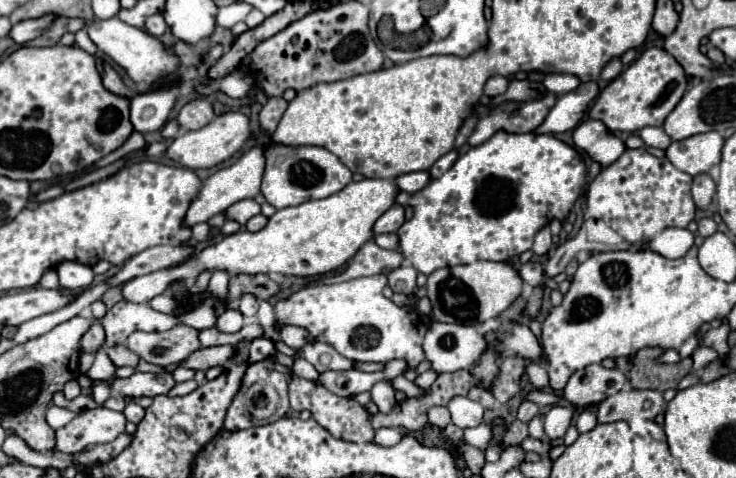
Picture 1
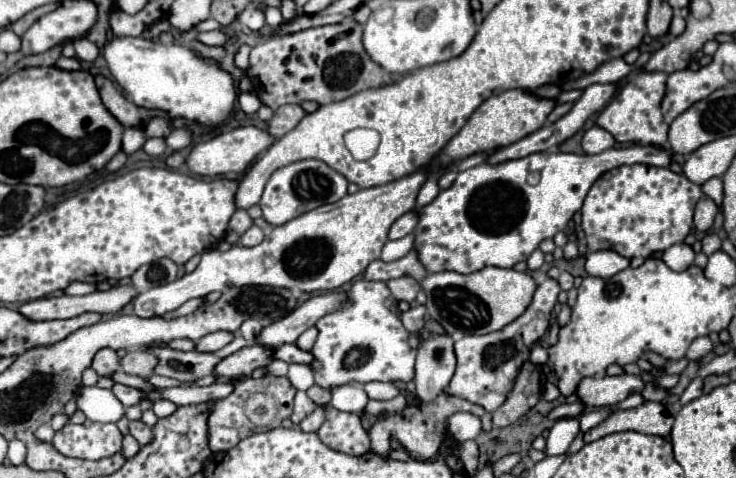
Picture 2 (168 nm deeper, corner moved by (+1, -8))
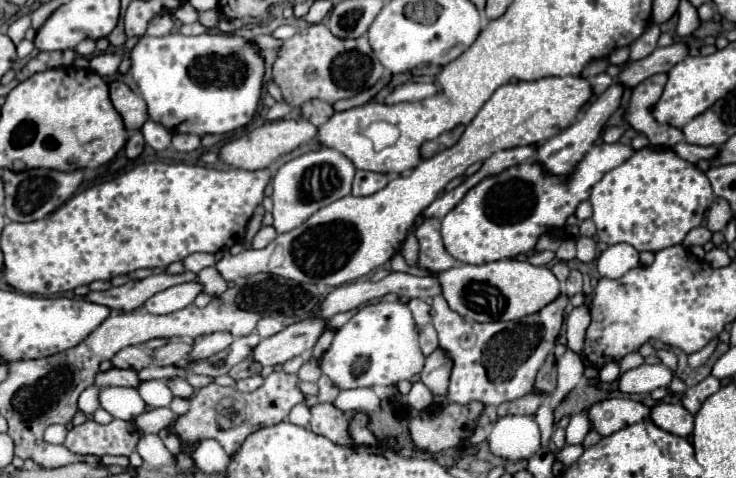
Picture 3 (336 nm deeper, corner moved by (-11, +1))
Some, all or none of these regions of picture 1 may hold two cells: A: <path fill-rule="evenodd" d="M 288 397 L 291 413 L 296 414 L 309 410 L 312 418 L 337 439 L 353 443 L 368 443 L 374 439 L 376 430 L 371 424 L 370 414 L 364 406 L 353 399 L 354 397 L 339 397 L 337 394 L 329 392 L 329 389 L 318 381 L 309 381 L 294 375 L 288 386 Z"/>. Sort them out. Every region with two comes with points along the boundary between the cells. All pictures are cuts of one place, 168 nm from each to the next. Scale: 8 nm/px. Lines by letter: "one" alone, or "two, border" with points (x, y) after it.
A: one

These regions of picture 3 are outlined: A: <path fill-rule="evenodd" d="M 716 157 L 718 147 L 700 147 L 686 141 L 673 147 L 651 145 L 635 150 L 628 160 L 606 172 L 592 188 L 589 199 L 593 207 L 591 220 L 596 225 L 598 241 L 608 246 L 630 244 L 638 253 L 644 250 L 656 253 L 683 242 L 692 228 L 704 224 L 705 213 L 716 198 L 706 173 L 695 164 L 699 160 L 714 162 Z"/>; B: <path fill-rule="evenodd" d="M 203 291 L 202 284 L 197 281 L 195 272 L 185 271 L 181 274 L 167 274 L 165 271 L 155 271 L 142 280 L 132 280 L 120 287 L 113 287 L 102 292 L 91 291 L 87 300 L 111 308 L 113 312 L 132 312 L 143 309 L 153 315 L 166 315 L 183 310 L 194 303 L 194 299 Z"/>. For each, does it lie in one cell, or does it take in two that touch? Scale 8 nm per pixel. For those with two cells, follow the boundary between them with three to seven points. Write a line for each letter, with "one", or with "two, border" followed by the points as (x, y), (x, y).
A: two, border (673, 147), (681, 157), (694, 164)
B: two, border (196, 281), (177, 283), (162, 291), (158, 291), (142, 307)

